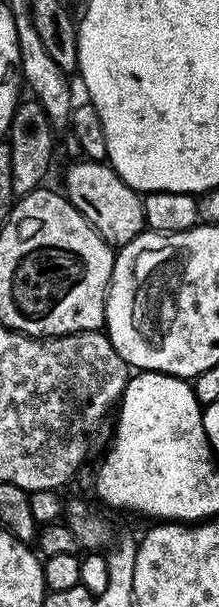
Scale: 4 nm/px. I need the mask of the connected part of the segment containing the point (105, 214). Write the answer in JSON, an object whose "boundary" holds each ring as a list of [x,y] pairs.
{"boundary":[[[79,160],[73,161],[69,166],[64,174],[63,193],[109,244],[119,248],[142,233],[145,225],[141,195],[127,186],[107,161]]]}

